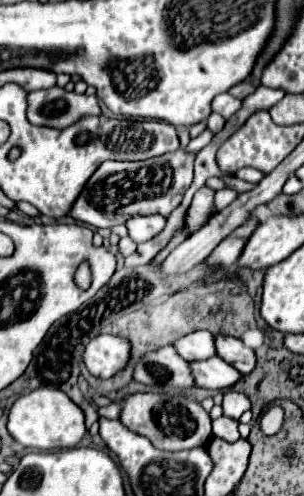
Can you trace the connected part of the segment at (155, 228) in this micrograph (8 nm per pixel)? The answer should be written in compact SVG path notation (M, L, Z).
M150 214L150 216L130 218L126 222L126 228L128 228L128 234L134 242L146 242L146 240L154 238L156 234L160 234L164 230L164 224L166 224L164 216Z

